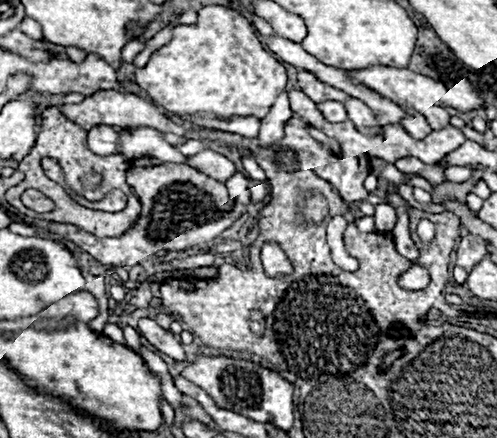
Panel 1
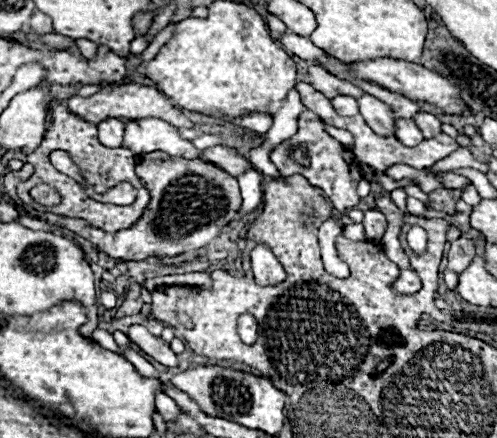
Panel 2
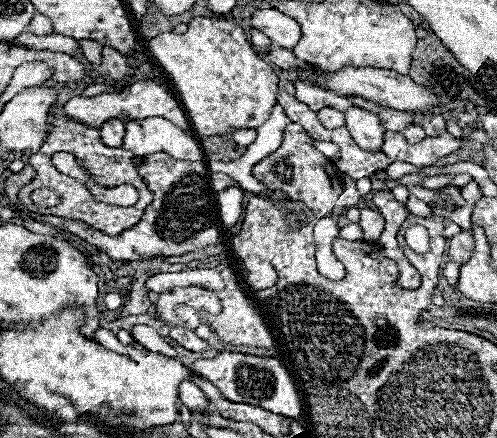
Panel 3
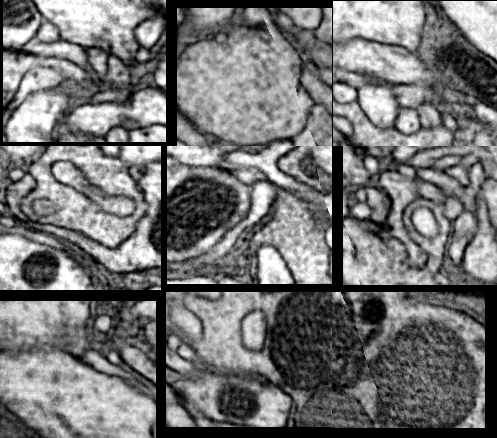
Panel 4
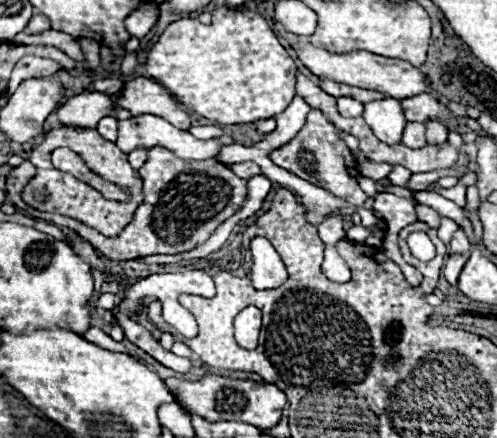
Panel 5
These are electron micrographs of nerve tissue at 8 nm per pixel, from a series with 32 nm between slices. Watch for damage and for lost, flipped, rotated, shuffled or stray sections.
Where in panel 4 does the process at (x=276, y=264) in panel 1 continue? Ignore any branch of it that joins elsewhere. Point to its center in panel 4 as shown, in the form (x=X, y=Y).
(x=274, y=278)

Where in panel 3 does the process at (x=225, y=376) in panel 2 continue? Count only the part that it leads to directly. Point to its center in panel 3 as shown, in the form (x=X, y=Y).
(x=246, y=379)

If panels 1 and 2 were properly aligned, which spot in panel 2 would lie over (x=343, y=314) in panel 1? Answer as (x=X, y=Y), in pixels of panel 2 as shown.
(x=333, y=320)

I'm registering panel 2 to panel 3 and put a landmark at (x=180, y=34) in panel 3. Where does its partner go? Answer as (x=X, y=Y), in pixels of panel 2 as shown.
(x=202, y=19)

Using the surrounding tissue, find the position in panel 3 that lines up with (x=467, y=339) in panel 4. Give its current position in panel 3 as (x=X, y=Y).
(x=483, y=362)

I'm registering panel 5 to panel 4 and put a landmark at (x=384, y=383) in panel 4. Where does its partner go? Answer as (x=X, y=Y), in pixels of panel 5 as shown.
(x=402, y=408)

